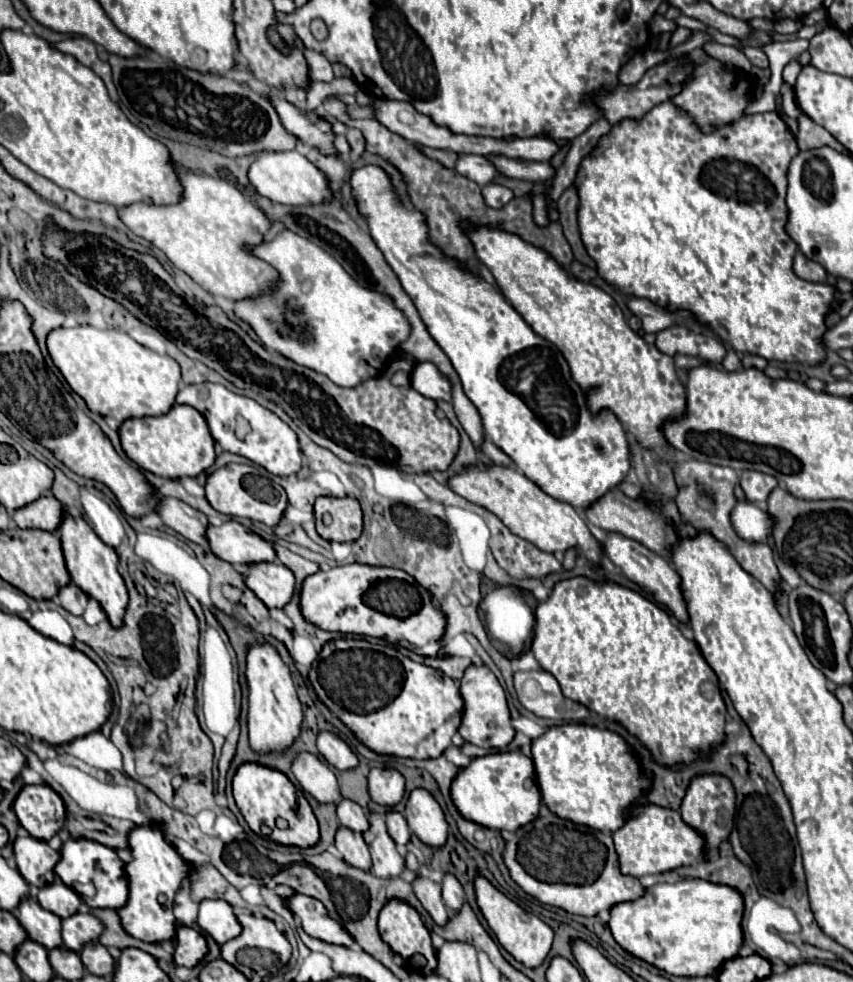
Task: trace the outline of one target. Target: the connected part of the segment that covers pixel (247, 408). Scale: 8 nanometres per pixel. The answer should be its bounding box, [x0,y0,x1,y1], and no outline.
[177,383,301,477]

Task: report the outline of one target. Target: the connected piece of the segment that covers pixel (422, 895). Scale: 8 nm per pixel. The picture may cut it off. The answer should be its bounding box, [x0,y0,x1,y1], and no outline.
[413,875,449,927]

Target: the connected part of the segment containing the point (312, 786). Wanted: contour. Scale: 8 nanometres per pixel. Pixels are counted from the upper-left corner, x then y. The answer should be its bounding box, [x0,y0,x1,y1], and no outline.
[293,753,341,803]

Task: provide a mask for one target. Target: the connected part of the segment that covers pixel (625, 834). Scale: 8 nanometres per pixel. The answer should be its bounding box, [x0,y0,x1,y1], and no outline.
[613,805,703,877]

